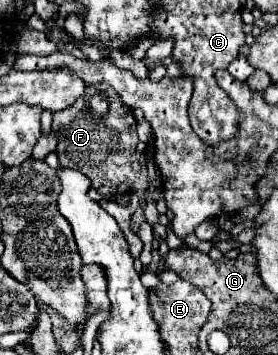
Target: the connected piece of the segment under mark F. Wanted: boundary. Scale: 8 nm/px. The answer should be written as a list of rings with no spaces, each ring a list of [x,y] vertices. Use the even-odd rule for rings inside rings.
[[[92,85],[86,87],[84,97],[70,105],[68,109],[54,111],[52,113],[52,129],[58,135],[58,147],[56,153],[60,157],[60,165],[68,169],[78,169],[86,177],[90,177],[92,187],[102,193],[102,197],[114,197],[116,193],[126,191],[138,191],[140,205],[144,205],[144,189],[148,187],[146,169],[134,169],[132,165],[138,161],[136,145],[136,119],[128,105],[124,105],[116,91],[112,91],[108,85]],[[94,95],[104,95],[110,101],[110,109],[102,117],[94,117],[88,109],[88,101]]]

